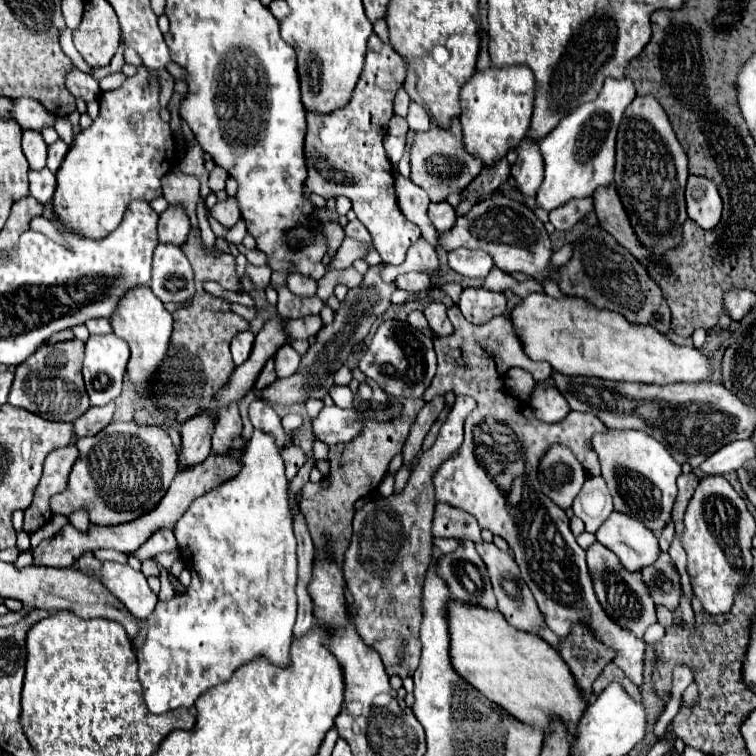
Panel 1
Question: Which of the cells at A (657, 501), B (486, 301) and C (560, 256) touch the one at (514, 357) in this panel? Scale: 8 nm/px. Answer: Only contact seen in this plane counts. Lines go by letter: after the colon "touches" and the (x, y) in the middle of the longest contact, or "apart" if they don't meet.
A: touches (595, 450)
B: touches (473, 322)
C: apart

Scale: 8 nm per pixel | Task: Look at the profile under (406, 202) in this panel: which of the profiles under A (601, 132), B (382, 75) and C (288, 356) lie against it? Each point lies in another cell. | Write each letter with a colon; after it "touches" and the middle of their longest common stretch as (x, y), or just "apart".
A: apart
B: touches (400, 207)
C: apart

